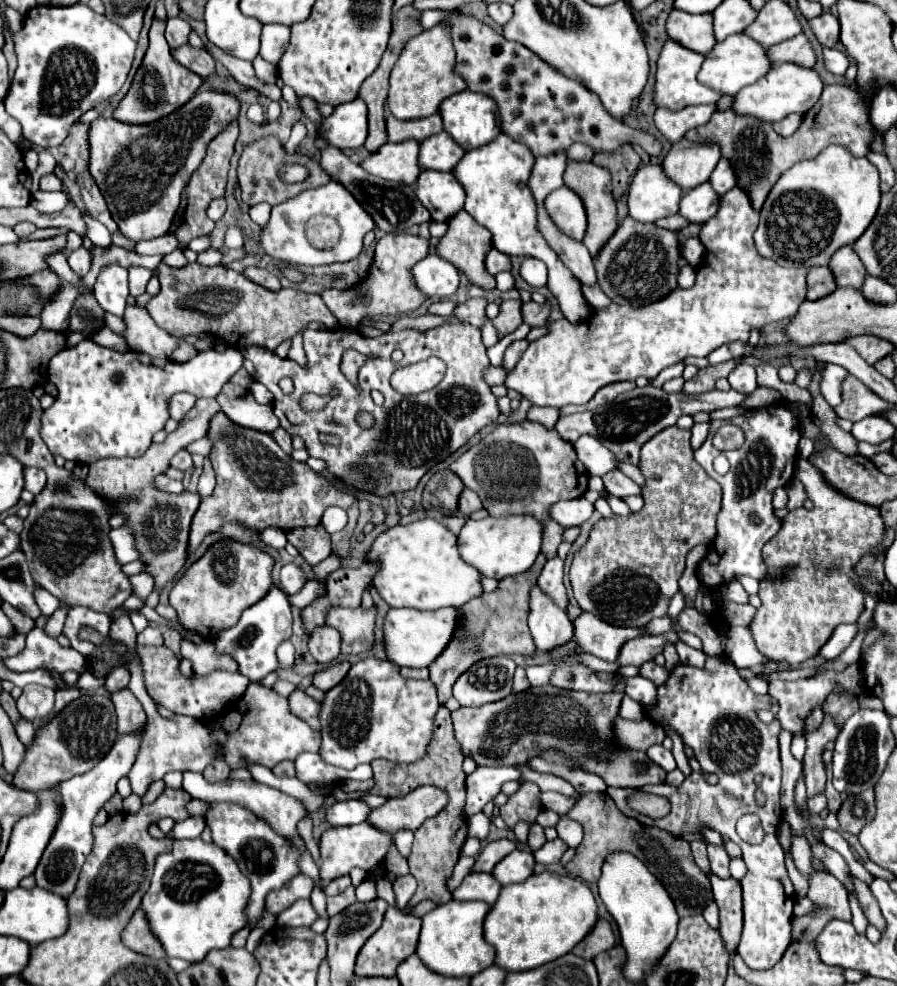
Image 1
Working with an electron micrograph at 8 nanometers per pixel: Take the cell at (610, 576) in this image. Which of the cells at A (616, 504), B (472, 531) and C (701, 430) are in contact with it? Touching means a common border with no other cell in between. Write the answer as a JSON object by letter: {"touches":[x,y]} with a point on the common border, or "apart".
{"A":{"touches":[623,515]},"B":"apart","C":{"touches":[690,440]}}

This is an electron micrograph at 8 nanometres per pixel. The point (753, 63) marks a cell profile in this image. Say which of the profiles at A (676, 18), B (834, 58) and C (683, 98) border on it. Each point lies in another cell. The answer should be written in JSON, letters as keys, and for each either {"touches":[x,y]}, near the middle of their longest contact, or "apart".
{"A":{"touches":[711,48]},"B":"apart","C":{"touches":[704,83]}}

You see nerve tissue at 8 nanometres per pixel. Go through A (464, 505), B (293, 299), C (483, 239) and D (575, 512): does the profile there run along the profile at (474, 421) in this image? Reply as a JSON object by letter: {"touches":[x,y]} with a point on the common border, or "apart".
{"A":"apart","B":{"touches":[258,346]},"C":"apart","D":"apart"}

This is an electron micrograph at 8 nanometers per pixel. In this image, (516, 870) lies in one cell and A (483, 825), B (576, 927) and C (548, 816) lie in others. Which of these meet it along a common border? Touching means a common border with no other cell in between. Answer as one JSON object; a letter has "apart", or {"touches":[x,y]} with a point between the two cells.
{"A":"apart","B":{"touches":[518,882]},"C":"apart"}

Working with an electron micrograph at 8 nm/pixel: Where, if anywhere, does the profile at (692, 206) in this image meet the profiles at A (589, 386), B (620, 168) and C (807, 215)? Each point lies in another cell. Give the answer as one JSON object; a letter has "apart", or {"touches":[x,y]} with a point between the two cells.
{"A":{"touches":[715,214]},"B":"apart","C":"apart"}

